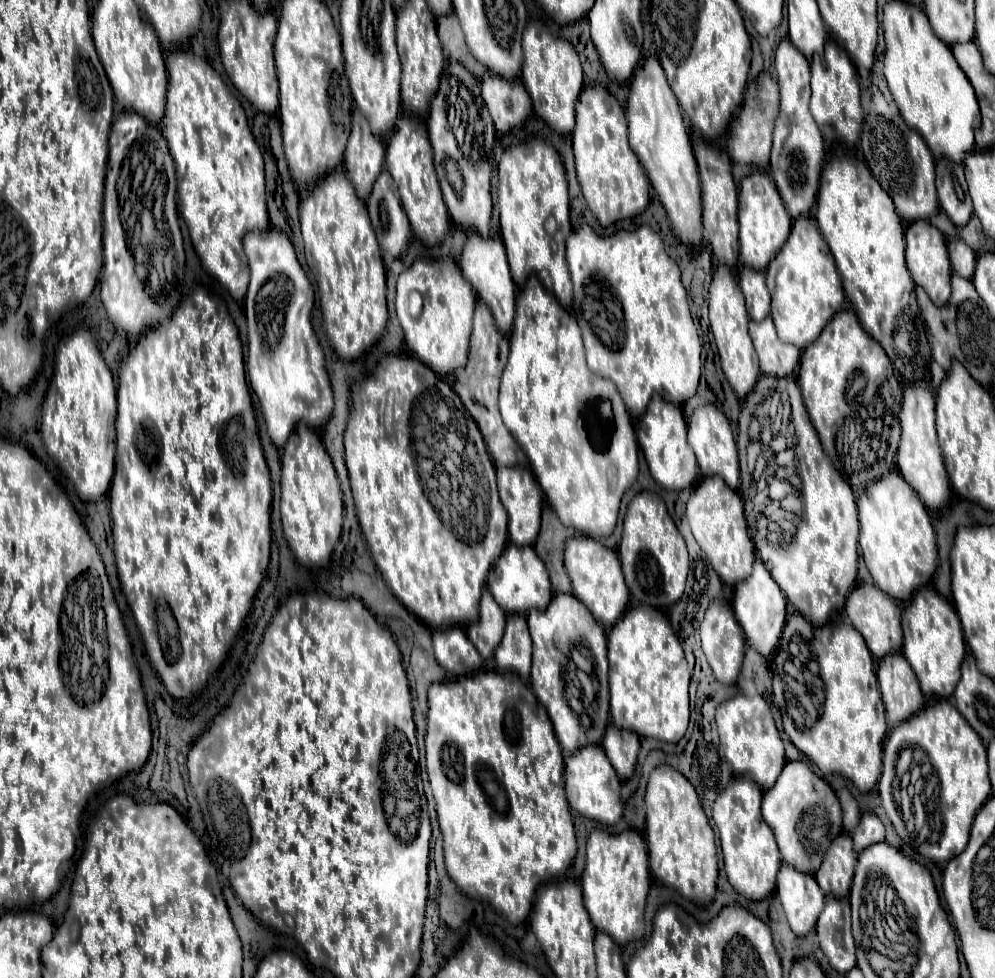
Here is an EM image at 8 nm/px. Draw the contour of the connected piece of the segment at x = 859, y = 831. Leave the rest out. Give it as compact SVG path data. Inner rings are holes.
M864 813L860 817L858 827L852 833L852 843L854 843L854 851L860 853L862 849L866 849L868 845L874 843L882 843L884 841L884 825L882 821L874 815L874 813Z

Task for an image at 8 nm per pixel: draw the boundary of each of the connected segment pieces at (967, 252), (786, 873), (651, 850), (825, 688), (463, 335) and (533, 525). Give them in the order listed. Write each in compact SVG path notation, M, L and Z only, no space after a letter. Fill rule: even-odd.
M958 239L948 241L948 253L950 253L952 271L964 279L972 279L976 267L976 253L964 241Z
M782 865L776 883L776 897L782 903L790 929L798 937L808 935L816 927L824 909L824 893L812 875Z
M660 765L650 773L646 791L646 845L650 871L658 881L700 907L714 901L718 879L714 831L694 787L670 765Z
M794 613L780 637L778 649L770 663L774 677L774 699L782 713L784 731L790 741L812 759L822 773L840 773L848 777L862 793L868 793L882 769L882 739L886 735L886 711L878 691L874 661L864 645L864 637L856 637L852 625L824 625L812 627L804 617Z
M446 259L440 263L424 263L420 267L408 269L398 277L396 285L396 315L404 332L407 350L418 361L424 361L436 375L446 377L462 369L468 361L470 337L472 337L472 315L476 307L476 295L468 281L464 281L460 267ZM418 291L422 295L424 307L420 317L412 317L408 313L408 293Z
M502 467L498 469L498 491L508 511L508 539L514 545L532 545L540 529L540 513L542 513L540 485L536 485L532 473L522 467Z

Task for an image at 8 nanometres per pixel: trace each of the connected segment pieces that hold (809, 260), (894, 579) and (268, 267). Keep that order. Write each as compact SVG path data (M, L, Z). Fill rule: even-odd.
M798 217L792 223L788 241L766 269L766 285L772 297L772 321L778 337L784 343L806 349L844 303L844 289L834 257L812 219Z
M888 473L858 497L858 521L864 563L882 593L898 601L908 601L930 583L938 569L936 533L928 509L902 475Z
M268 229L264 233L248 233L244 237L244 251L250 267L250 281L244 299L244 311L248 321L248 379L254 395L260 401L266 431L272 443L282 449L298 423L306 423L310 429L322 431L328 417L332 415L334 395L324 367L324 353L310 321L314 291L304 269L296 259L290 239L278 229Z

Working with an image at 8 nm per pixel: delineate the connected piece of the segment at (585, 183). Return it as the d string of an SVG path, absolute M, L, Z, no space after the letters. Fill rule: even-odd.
M586 87L580 93L572 149L582 195L602 227L636 217L646 209L650 203L650 181L628 145L628 121L624 109L604 87Z

